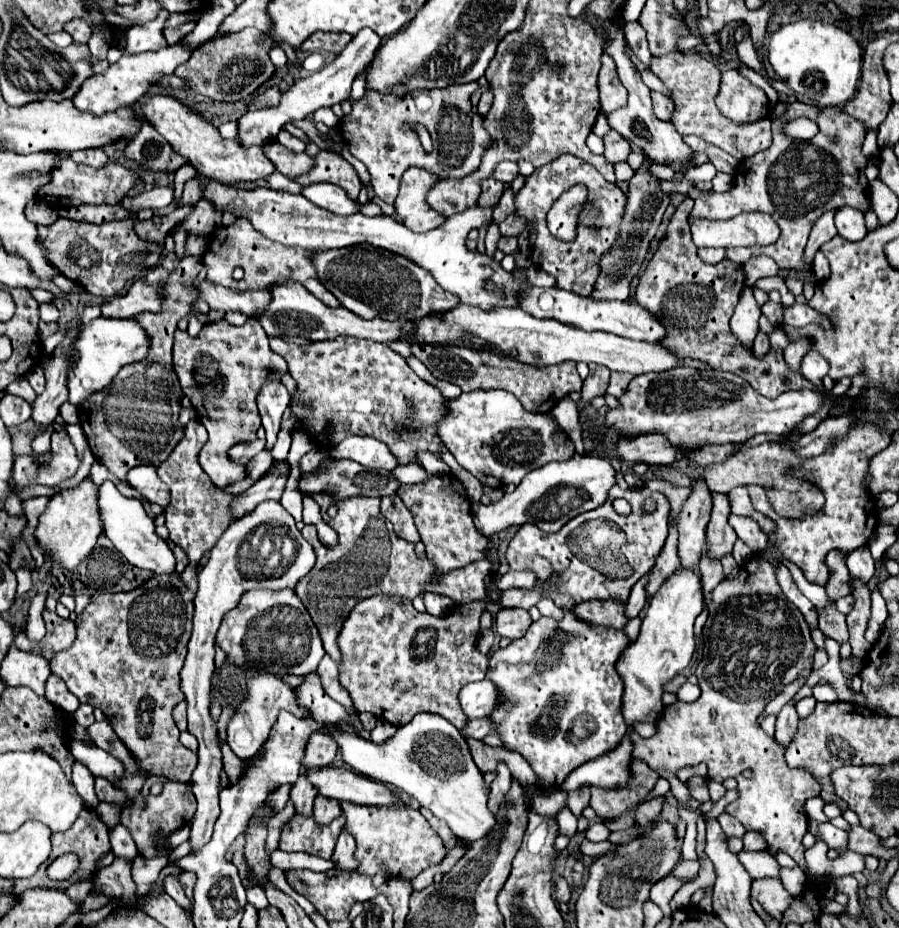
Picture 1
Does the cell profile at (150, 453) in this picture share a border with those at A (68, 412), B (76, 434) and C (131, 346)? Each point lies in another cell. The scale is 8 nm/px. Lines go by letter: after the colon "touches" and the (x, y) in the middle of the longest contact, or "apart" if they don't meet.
A: touches (78, 415)
B: touches (84, 434)
C: touches (125, 364)

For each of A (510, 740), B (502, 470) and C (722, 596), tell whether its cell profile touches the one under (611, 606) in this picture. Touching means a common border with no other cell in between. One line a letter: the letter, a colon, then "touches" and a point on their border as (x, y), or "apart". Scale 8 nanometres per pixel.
A: touches (592, 621)
B: apart
C: apart

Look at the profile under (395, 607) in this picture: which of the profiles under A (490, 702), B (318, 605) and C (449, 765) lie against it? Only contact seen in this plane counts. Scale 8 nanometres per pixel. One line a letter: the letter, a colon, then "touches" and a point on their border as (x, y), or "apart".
A: touches (458, 699)
B: touches (352, 609)
C: touches (432, 712)

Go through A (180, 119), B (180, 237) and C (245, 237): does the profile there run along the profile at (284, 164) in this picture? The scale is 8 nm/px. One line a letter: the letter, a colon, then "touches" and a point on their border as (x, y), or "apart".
A: touches (268, 158)
B: apart
C: apart

